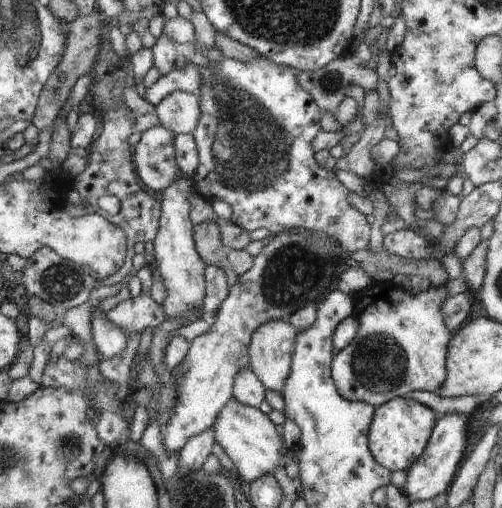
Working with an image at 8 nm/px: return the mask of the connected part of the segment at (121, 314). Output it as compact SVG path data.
M145 265L135 274L141 283L140 294L122 301L105 314L110 322L121 328L127 338L131 334L141 334L147 327L157 328L166 319L162 306L151 297L151 270Z

